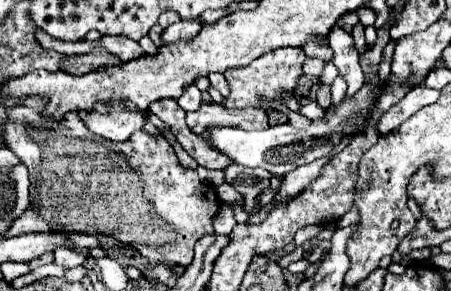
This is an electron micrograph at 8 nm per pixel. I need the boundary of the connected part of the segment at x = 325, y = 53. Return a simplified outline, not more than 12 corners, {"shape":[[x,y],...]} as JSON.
{"shape":[[327,38],[305,42],[301,50],[307,58],[331,62],[331,48]]}

